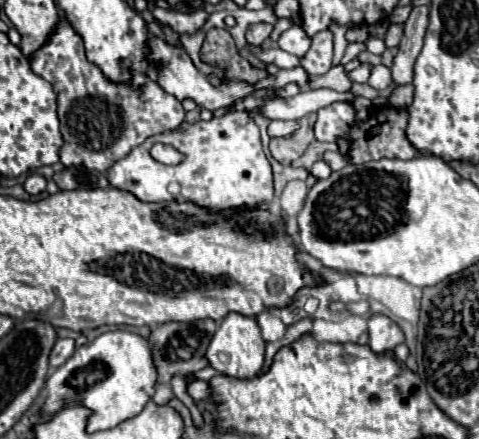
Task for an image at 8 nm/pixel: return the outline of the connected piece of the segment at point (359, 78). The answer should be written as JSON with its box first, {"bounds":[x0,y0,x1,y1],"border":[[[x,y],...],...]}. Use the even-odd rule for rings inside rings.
{"bounds":[347,64,371,82],"border":[[[361,64],[359,68],[347,72],[347,76],[349,76],[351,82],[367,82],[367,78],[369,78],[369,70],[371,70],[369,64]]]}

